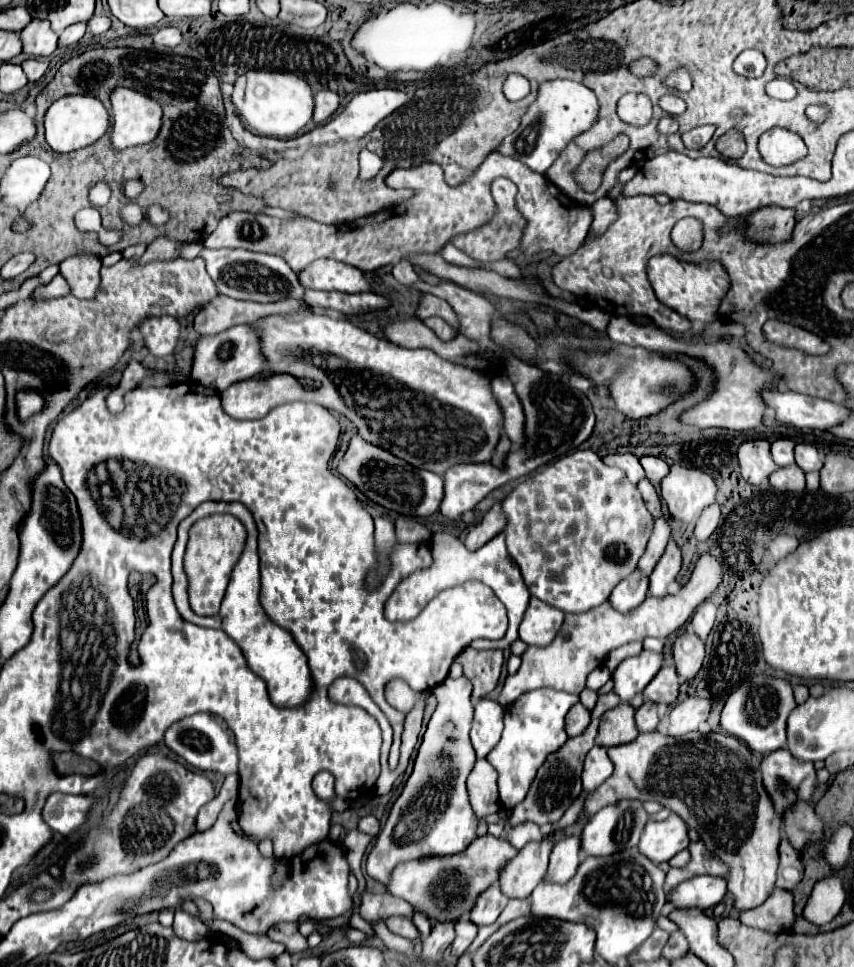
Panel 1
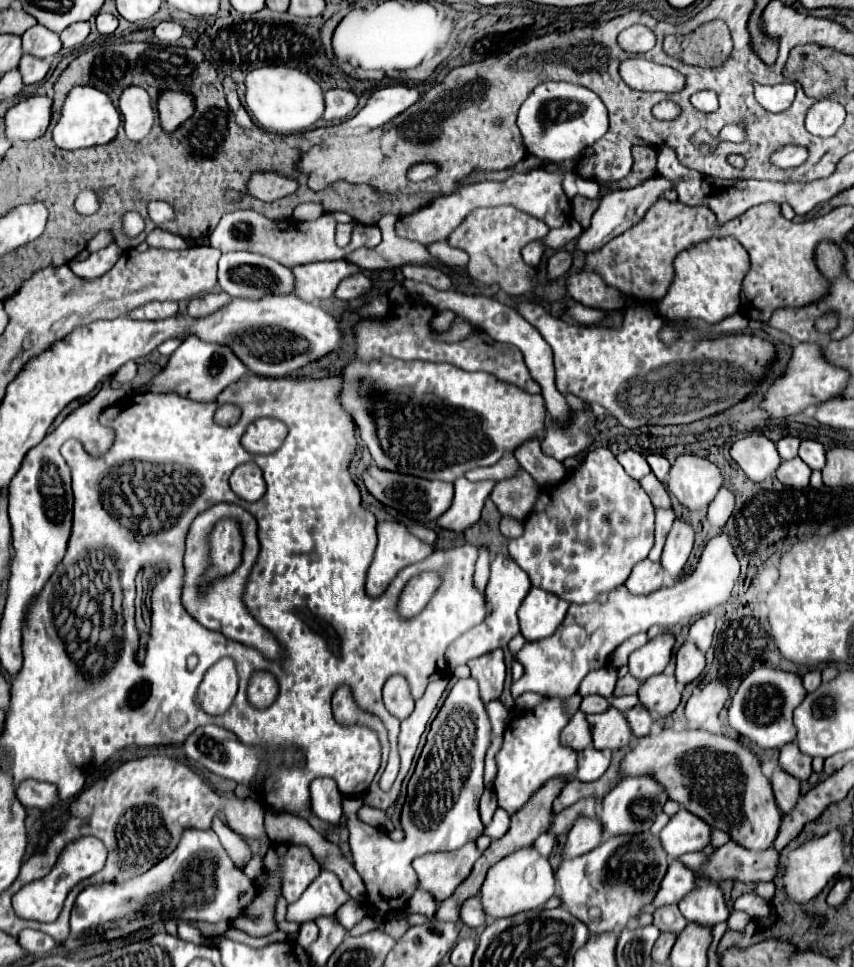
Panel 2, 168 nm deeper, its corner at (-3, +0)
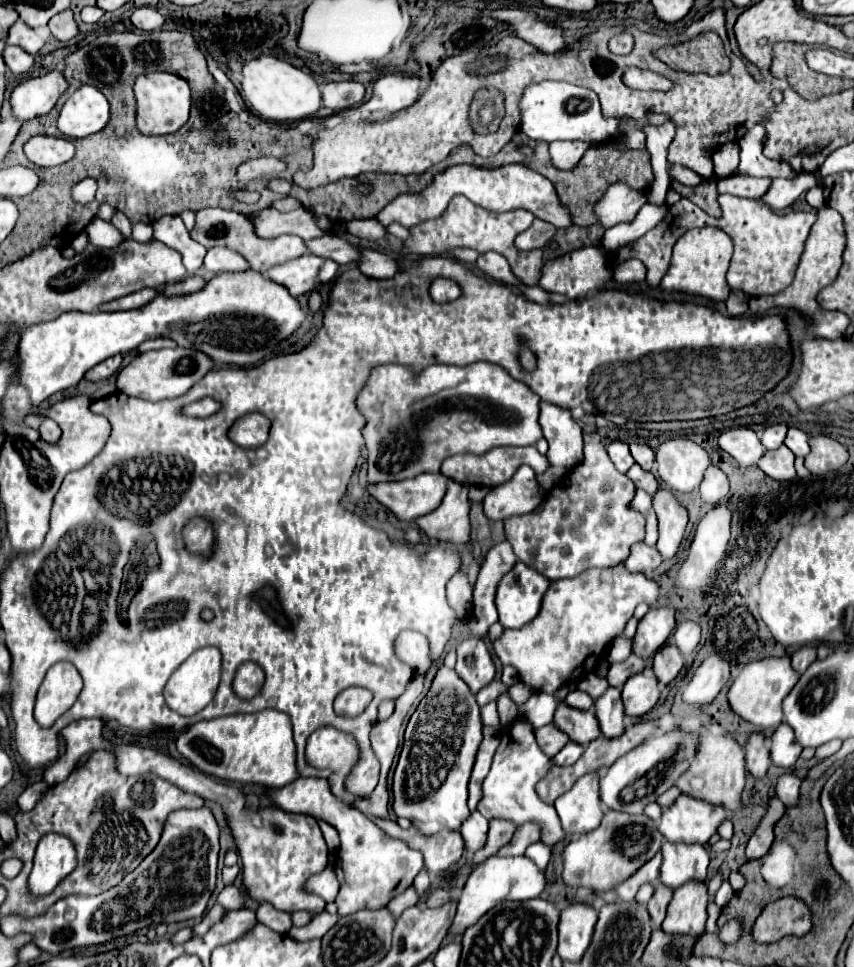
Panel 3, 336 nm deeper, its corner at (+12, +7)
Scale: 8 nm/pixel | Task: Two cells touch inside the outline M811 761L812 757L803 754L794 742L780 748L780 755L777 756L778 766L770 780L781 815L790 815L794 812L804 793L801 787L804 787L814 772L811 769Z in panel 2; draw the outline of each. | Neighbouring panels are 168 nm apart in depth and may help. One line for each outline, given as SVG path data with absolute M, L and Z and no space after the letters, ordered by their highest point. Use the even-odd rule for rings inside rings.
M787 743L780 748L780 755L777 756L777 763L784 773L788 773L798 779L799 782L806 784L811 774L814 772L812 767L812 757L805 755L796 747L796 743Z
M779 766L774 770L770 780L775 802L778 802L781 815L790 815L790 813L794 812L797 802L804 793L804 789L801 790L804 784L792 775L784 773Z

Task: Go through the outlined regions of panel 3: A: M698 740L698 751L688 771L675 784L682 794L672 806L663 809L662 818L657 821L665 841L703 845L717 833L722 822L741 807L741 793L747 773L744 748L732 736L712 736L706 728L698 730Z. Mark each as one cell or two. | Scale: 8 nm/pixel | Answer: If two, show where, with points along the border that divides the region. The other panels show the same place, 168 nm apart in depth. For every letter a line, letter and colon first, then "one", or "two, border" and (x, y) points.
A: two, border (682, 793), (694, 795), (712, 804), (720, 803), (730, 813)

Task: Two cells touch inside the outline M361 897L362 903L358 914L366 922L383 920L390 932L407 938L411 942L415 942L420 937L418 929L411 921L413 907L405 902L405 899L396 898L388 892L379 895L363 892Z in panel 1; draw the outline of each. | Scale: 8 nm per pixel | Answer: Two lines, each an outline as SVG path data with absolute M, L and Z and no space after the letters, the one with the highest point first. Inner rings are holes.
M363 892L361 897L358 914L368 923L393 917L412 918L413 907L405 899L396 898L388 892L379 895Z
M386 918L384 922L390 932L407 938L411 940L411 942L415 942L415 940L420 937L419 931L416 929L414 923L412 923L411 918Z

